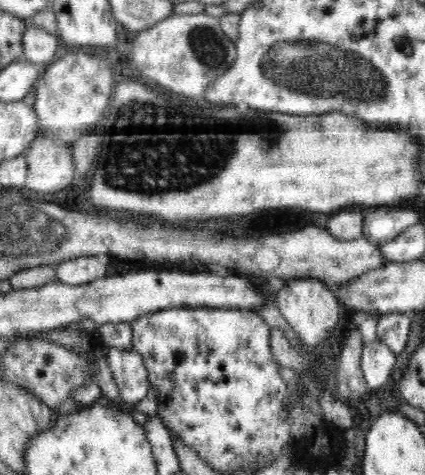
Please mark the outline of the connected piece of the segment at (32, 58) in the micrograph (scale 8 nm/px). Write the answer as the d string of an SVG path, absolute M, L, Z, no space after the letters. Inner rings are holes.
M28 25L23 34L23 51L25 60L42 68L46 68L56 60L58 44L62 42L58 38L38 25Z

